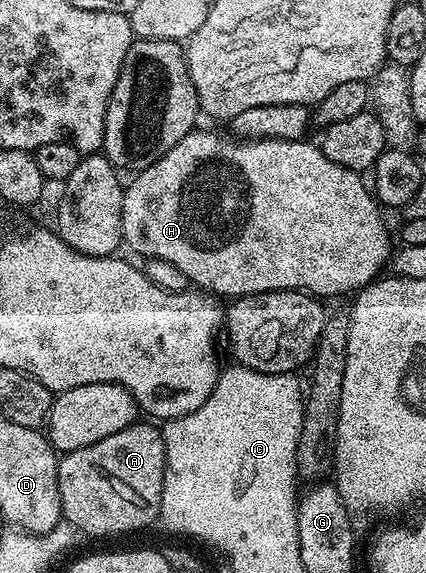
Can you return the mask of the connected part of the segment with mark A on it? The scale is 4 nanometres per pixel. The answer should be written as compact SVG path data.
M135 422L84 450L72 450L58 461L58 489L65 523L90 536L138 532L159 519L166 451L161 427Z

